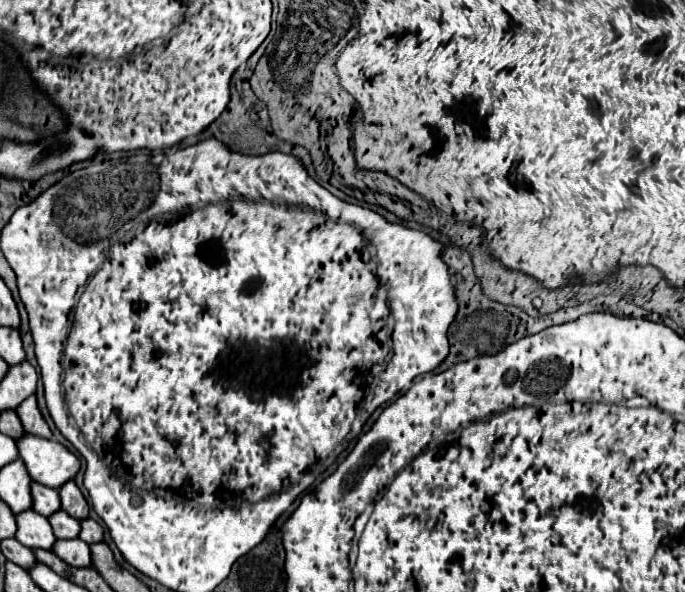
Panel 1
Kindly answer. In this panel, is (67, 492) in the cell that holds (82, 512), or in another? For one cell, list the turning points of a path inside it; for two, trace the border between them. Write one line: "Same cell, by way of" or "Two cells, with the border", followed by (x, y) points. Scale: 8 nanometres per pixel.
Same cell, by way of (77, 496)

